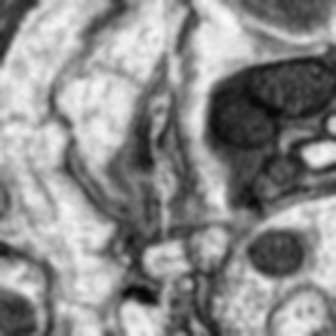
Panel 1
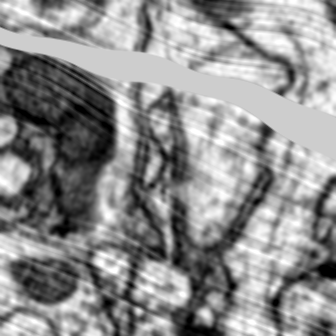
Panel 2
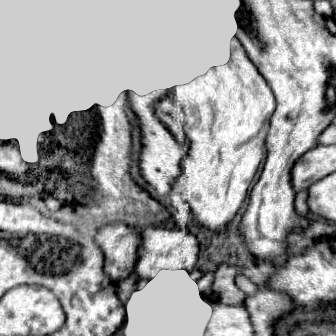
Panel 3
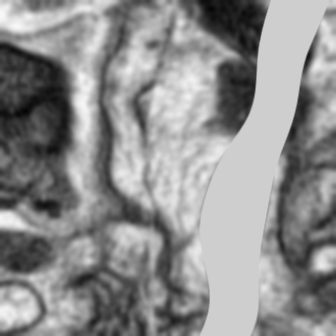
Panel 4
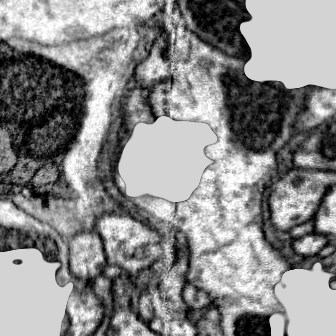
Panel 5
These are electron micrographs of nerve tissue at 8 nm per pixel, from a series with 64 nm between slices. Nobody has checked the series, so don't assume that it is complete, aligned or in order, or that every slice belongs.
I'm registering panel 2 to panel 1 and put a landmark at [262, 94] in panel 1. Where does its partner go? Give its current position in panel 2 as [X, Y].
[76, 100]

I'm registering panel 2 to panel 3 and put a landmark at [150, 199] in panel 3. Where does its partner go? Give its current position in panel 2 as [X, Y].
[137, 220]

